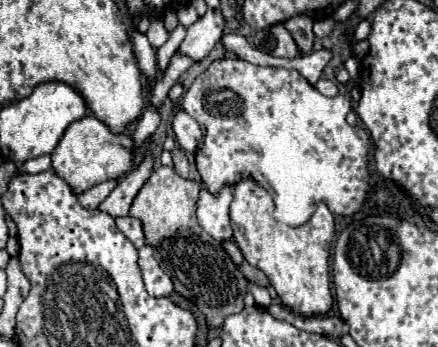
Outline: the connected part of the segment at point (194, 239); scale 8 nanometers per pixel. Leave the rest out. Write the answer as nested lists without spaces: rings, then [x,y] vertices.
[[[160,166],[134,198],[130,216],[142,220],[146,244],[154,248],[160,268],[174,282],[174,290],[198,306],[210,328],[220,328],[230,314],[244,308],[248,282],[224,248],[196,222],[196,200],[200,188],[200,182],[178,176],[170,166]]]

